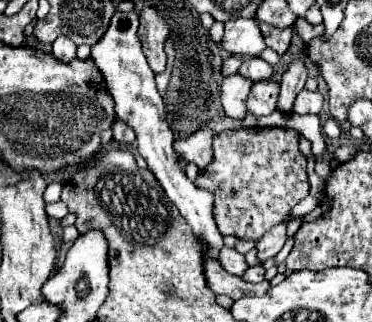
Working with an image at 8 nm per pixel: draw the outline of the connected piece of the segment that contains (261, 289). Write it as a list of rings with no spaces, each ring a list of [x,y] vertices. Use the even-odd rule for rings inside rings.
[[[199,240],[201,248],[203,248],[203,274],[207,280],[207,286],[211,290],[215,290],[215,294],[227,294],[233,300],[243,298],[243,296],[263,296],[269,288],[269,282],[261,282],[261,284],[247,284],[237,276],[227,274],[219,262],[215,258],[209,256],[209,248],[203,240]]]

